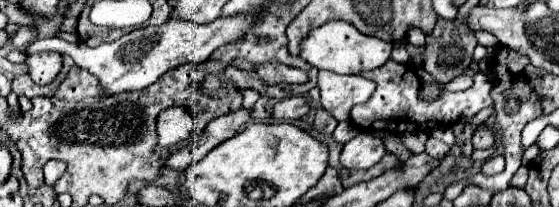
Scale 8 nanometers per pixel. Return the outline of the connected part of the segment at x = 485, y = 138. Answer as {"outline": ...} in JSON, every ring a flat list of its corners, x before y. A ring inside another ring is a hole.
{"outline":[[480,126,480,128,476,129,472,137,474,149,485,150,492,147,495,142,496,136,492,130,484,128,484,126]]}

